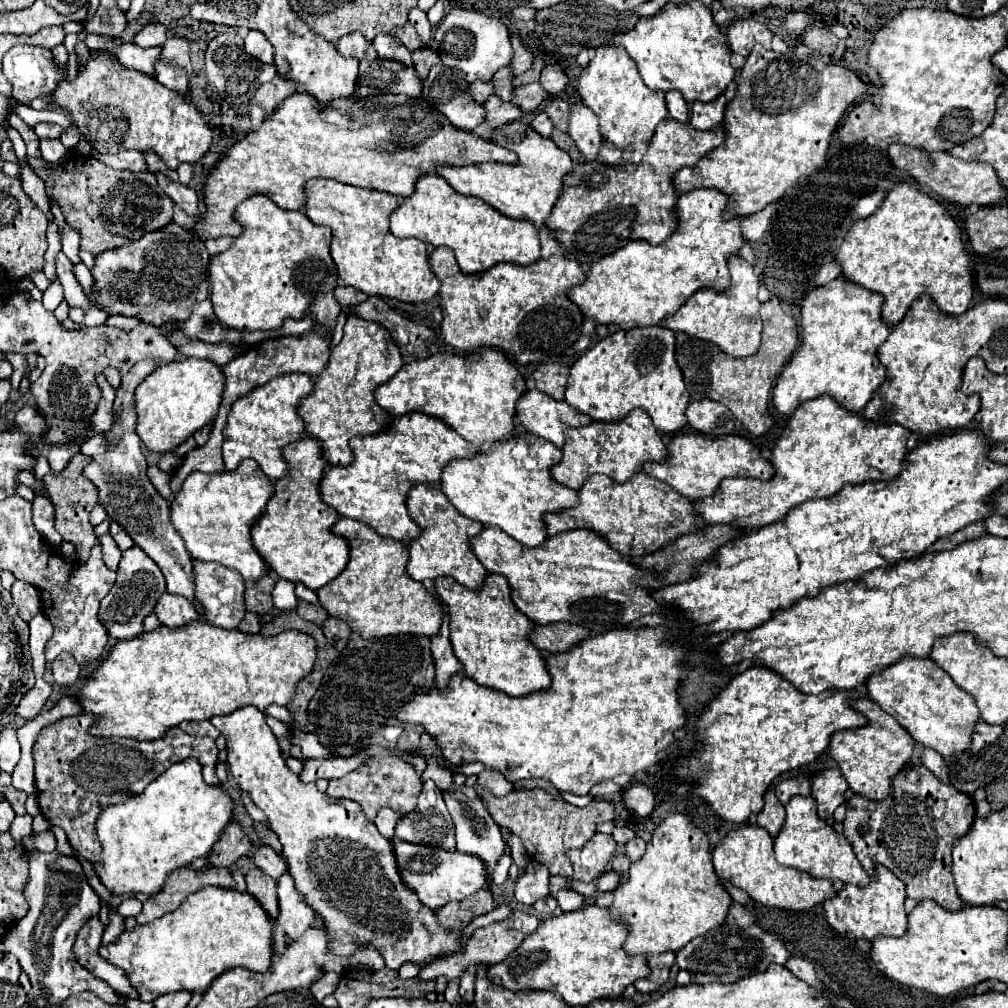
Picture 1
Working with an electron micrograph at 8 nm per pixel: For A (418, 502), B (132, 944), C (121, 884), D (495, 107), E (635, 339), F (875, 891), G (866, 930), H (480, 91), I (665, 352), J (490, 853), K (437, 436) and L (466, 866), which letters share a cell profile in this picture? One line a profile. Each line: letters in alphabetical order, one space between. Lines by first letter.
A
B
C
D
E I
F G
H
J
K
L

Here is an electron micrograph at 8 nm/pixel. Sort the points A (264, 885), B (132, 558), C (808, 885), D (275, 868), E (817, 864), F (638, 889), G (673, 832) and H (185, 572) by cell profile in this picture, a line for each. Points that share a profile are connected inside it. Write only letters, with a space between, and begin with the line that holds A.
A
B
C
D
E
F G
H

